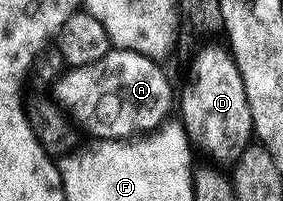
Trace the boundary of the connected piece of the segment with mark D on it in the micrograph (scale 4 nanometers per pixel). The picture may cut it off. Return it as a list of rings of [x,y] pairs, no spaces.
[[[203,45],[191,61],[191,85],[183,89],[183,113],[195,136],[203,137],[211,152],[230,162],[237,158],[253,137],[251,108],[245,95],[245,83],[234,57],[219,45]]]

